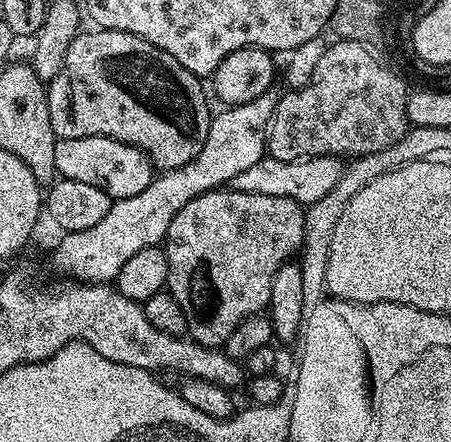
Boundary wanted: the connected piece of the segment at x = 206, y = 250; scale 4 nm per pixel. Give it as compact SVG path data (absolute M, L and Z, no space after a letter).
M218 188L195 196L195 200L183 204L183 208L179 208L179 212L175 212L175 220L171 220L171 228L167 228L167 236L163 243L163 249L167 256L167 289L171 296L175 296L175 300L179 300L179 308L183 308L183 316L187 320L188 337L204 346L224 347L228 338L243 324L245 318L260 315L268 307L271 296L271 280L275 280L275 272L279 272L279 268L283 268L283 264L290 261L305 242L306 211L306 207L300 206L298 202L287 196L255 196L251 192Z

